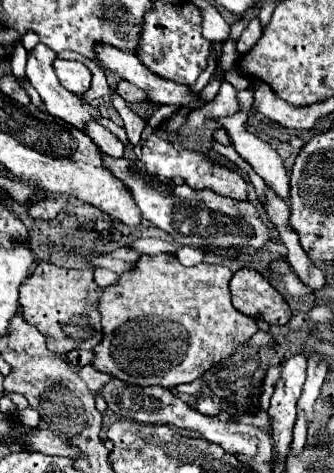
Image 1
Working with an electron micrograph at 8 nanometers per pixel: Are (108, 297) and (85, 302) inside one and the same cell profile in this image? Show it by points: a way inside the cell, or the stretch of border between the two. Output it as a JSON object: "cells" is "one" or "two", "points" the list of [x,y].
{"cells":"two","points":[[92,350],[97,344],[99,344],[102,338],[100,314],[96,307],[96,301],[98,300],[99,292],[102,289]]}

